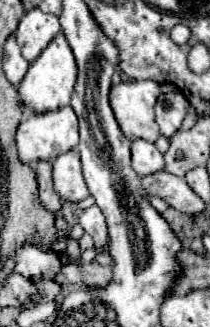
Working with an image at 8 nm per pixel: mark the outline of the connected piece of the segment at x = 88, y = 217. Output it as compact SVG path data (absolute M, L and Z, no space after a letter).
M90 206L80 214L80 226L94 238L96 250L102 252L104 244L108 242L108 228L106 228L106 218L98 206Z

